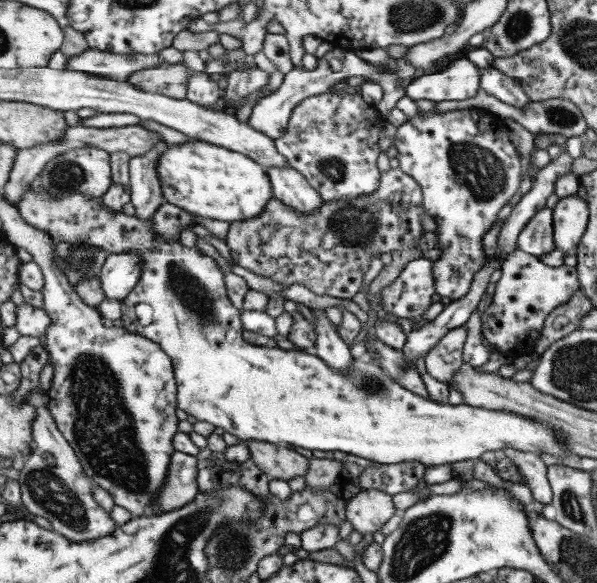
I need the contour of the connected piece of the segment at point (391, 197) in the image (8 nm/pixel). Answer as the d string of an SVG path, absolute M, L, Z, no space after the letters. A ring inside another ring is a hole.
M400 167L389 168L382 173L381 186L373 194L327 201L316 213L300 213L274 198L263 214L247 221L233 221L225 242L234 263L248 271L268 277L285 287L301 284L317 295L351 299L363 287L365 273L369 271L369 265L375 257L391 251L407 253L409 249L419 247L425 233L423 213L427 212L424 207L424 191L419 181Z

